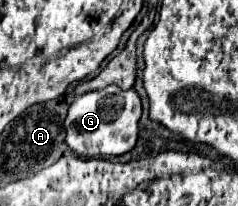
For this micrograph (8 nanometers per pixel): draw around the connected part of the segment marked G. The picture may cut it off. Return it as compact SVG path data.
M107 86L103 90L87 92L77 96L69 108L65 130L67 144L79 156L119 156L129 152L139 134L139 118L141 118L141 98L131 90L121 90L119 86Z

